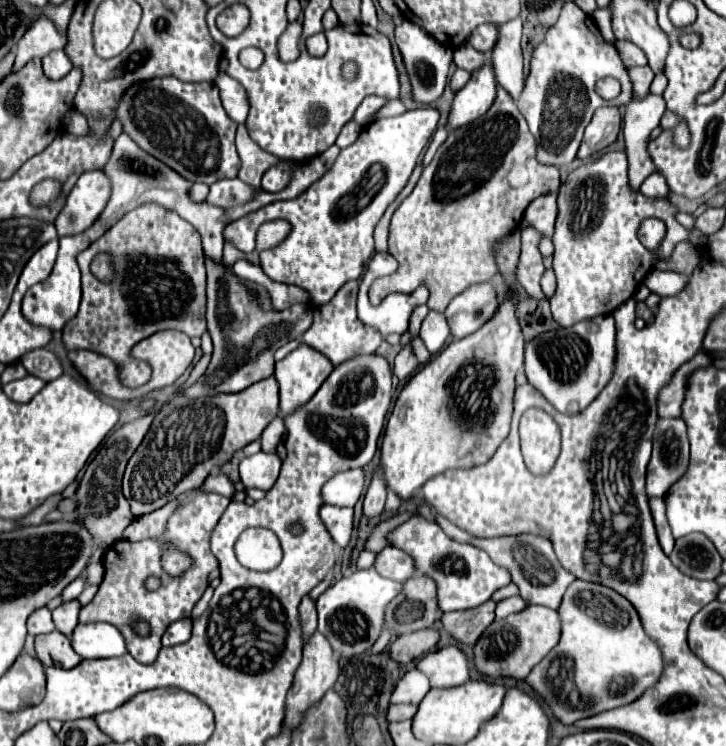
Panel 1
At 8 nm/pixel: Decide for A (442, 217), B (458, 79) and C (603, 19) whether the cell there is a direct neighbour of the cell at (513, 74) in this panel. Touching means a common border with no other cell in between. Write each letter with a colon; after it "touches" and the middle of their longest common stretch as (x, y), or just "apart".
A: touches (506, 91)
B: apart
C: apart

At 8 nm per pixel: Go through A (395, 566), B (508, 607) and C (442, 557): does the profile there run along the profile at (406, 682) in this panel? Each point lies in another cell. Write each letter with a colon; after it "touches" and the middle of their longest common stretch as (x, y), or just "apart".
A: apart
B: apart
C: apart

